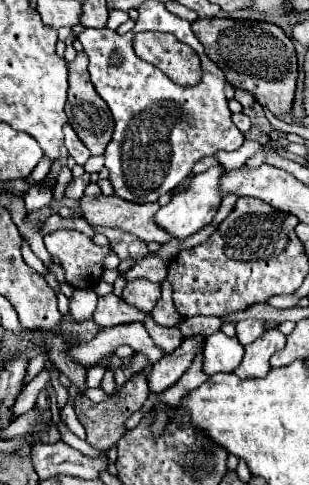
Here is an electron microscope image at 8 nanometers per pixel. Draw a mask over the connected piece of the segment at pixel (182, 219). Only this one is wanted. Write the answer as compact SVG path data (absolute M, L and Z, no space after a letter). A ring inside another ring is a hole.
M210 167L204 173L192 175L190 185L176 191L172 195L170 203L160 207L160 211L156 213L156 223L162 225L162 229L166 229L176 239L186 239L186 237L194 235L196 231L200 231L204 225L208 225L214 219L214 215L216 215L216 211L220 207L220 201L222 201L220 179L222 179L222 175L226 175L224 167Z

